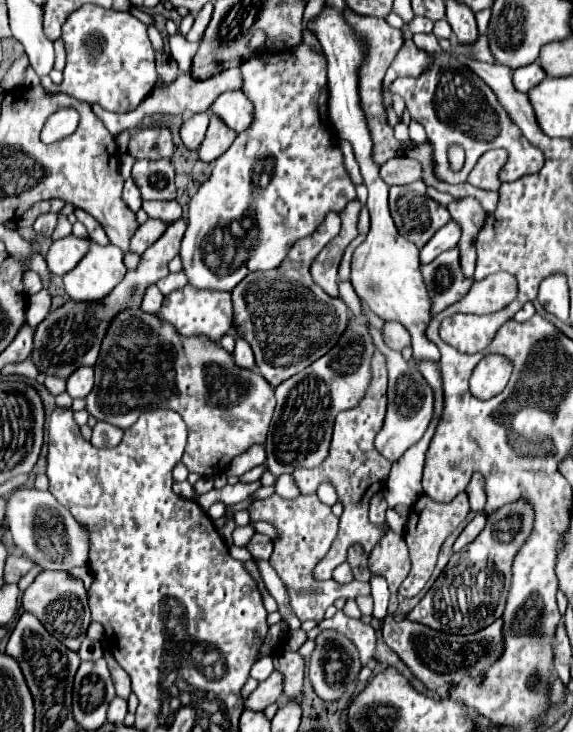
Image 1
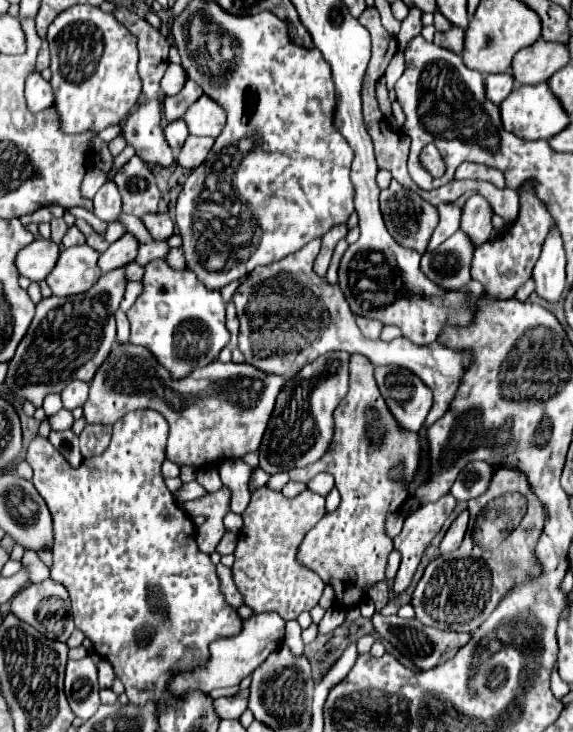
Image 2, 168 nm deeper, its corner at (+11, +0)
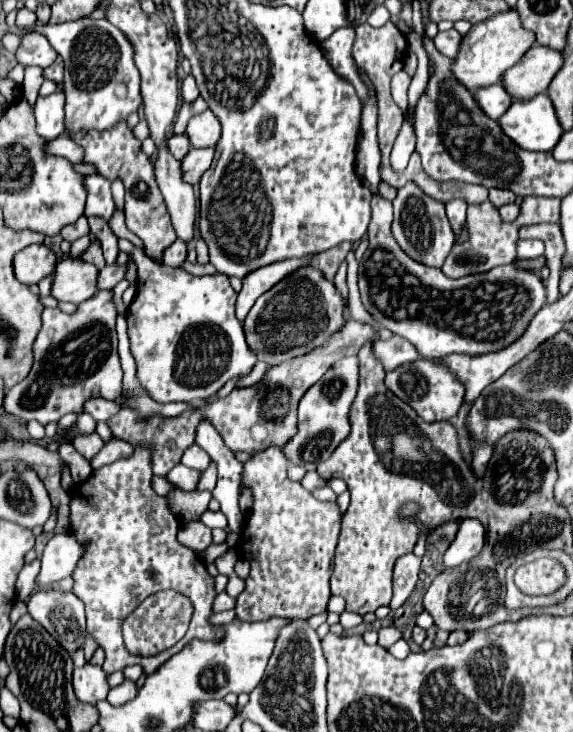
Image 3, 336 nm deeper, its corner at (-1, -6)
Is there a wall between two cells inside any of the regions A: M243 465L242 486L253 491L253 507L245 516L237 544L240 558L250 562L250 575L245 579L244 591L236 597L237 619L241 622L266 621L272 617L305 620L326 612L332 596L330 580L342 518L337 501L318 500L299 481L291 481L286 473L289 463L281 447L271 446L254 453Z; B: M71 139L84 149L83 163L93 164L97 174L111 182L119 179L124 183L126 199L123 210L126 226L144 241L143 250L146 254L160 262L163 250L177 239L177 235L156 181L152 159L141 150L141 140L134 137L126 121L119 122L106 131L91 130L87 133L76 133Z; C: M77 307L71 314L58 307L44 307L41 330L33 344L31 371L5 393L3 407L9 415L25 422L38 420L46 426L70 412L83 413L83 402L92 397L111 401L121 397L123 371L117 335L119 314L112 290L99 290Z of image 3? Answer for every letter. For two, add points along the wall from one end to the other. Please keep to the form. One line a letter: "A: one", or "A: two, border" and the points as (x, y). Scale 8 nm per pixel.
A: one
B: one
C: one

